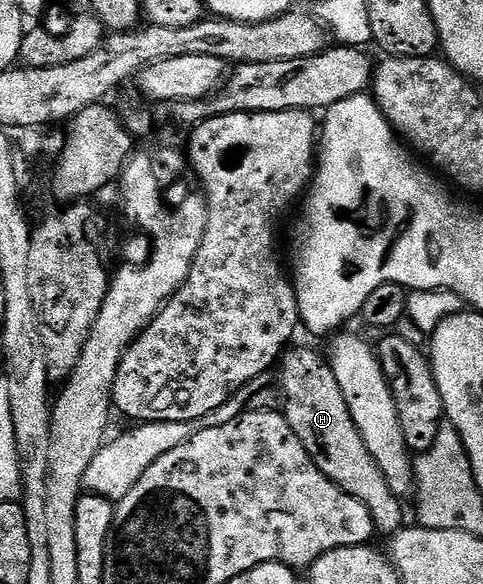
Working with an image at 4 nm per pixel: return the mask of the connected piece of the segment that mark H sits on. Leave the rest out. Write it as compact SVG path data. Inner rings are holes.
M293 349L280 361L280 397L284 405L286 401L284 416L292 431L296 431L300 443L304 443L318 470L361 506L377 532L378 529L385 535L400 532L404 528L403 502L392 495L388 479L384 479L380 467L376 467L376 459L368 455L368 447L364 447L364 439L360 439L360 431L348 411L348 403L344 403L344 391L340 391L340 383L336 383L336 375L330 370L329 360L310 349Z

